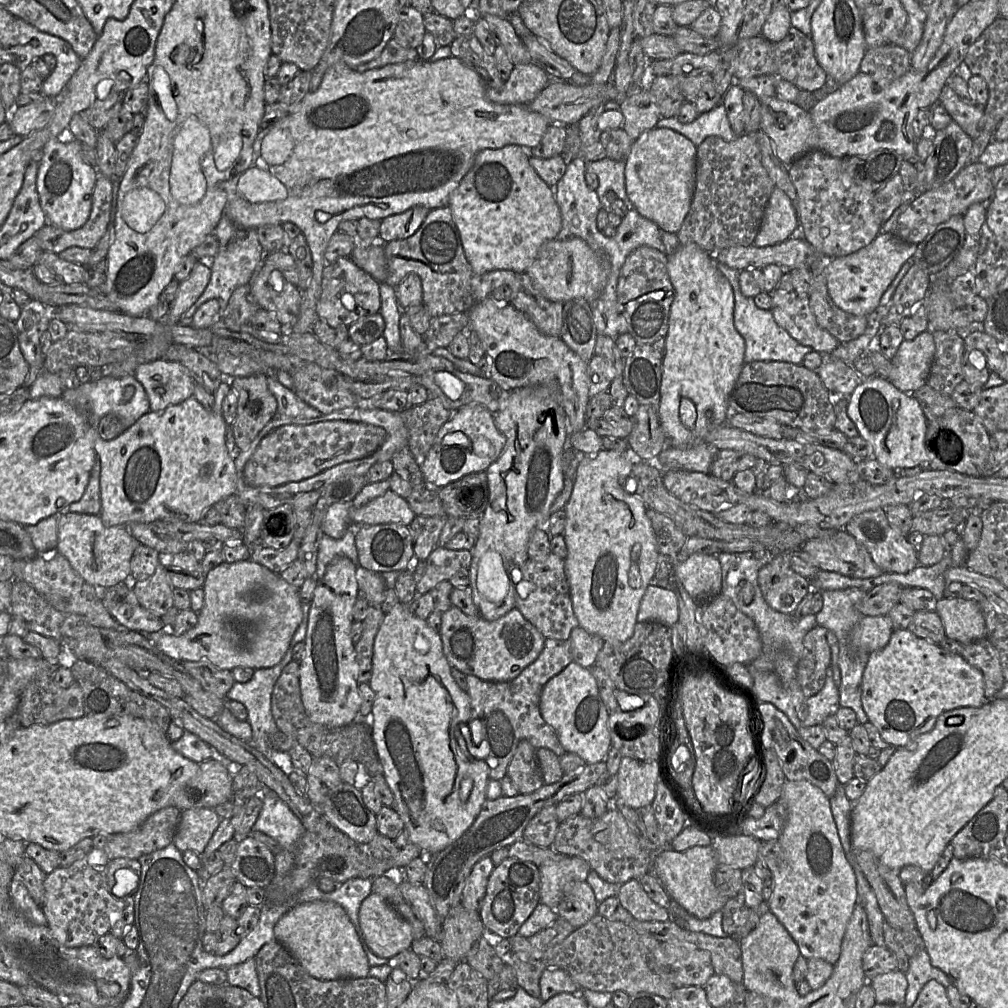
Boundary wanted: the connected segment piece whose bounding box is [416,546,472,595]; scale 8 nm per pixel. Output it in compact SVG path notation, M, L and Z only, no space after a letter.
M437 546L425 561L426 569L416 584L416 593L422 595L430 592L461 569L469 569L471 561L470 550L450 550L444 546Z

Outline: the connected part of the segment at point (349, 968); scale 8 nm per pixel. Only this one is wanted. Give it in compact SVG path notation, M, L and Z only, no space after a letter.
M316 900L297 904L278 920L274 926L274 937L316 979L338 980L369 976L371 966L367 955L354 925L338 903Z

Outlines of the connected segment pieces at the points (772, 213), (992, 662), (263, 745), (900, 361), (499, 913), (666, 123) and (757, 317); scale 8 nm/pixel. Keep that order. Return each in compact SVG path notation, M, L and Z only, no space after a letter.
M775 188L765 207L762 223L753 245L768 247L782 243L799 232L799 226L794 204L785 192Z
M985 637L962 645L961 656L970 665L982 672L985 698L992 700L1003 688L1006 681L1002 673L997 651Z
M302 605L302 611L302 622L294 633L290 641L289 648L281 662L271 668L254 669L254 674L250 681L246 683L235 682L226 696L227 701L238 701L242 703L247 709L247 721L249 722L252 729L252 739L250 742L252 746L278 767L285 767L289 771L291 771L289 754L272 748L272 737L278 733L279 729L272 716L271 697L274 685L282 670L287 664L289 664L289 662L292 661L292 652L295 645L299 642L305 641L310 605Z
M932 331L921 333L912 341L904 340L892 360L888 380L900 391L911 395L927 384L935 350Z
M507 857L496 866L487 883L479 914L486 930L502 938L518 934L521 925L540 903L540 873L534 863Z
M723 103L702 113L691 123L681 123L677 117L661 118L655 128L672 129L688 138L695 146L699 146L709 136L718 136L727 142L737 138Z
M717 263L720 272L728 279L735 298L734 326L745 341L744 364L755 361L778 361L802 365L806 354L814 351L792 338L786 330L780 327L770 310L763 310L755 305L753 298L745 297L739 285L740 271L734 270L723 263Z

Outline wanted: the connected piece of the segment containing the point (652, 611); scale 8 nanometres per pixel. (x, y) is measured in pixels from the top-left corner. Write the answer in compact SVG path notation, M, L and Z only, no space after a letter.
M649 585L641 599L638 622L658 622L672 627L679 617L678 599L674 591Z

